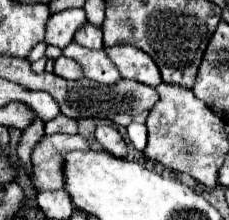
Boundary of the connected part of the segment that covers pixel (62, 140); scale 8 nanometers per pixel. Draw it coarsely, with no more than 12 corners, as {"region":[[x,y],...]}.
{"region":[[43,136],[31,154],[37,192],[61,190],[61,154],[89,150],[83,136]]}

